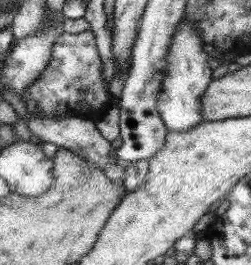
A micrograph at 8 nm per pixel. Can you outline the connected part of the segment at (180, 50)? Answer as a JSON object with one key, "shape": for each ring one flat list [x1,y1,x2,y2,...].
{"shape":[[183,19,177,25,177,31,173,35,169,53,165,57,167,69,165,77,161,83,161,92,157,93,157,110,165,123,165,127,171,131,184,131,193,126,201,124,204,115,201,114,201,97,205,94,205,89,209,88,211,83,211,68,207,62,207,54,203,52,203,42,201,35,197,33,193,23]]}

